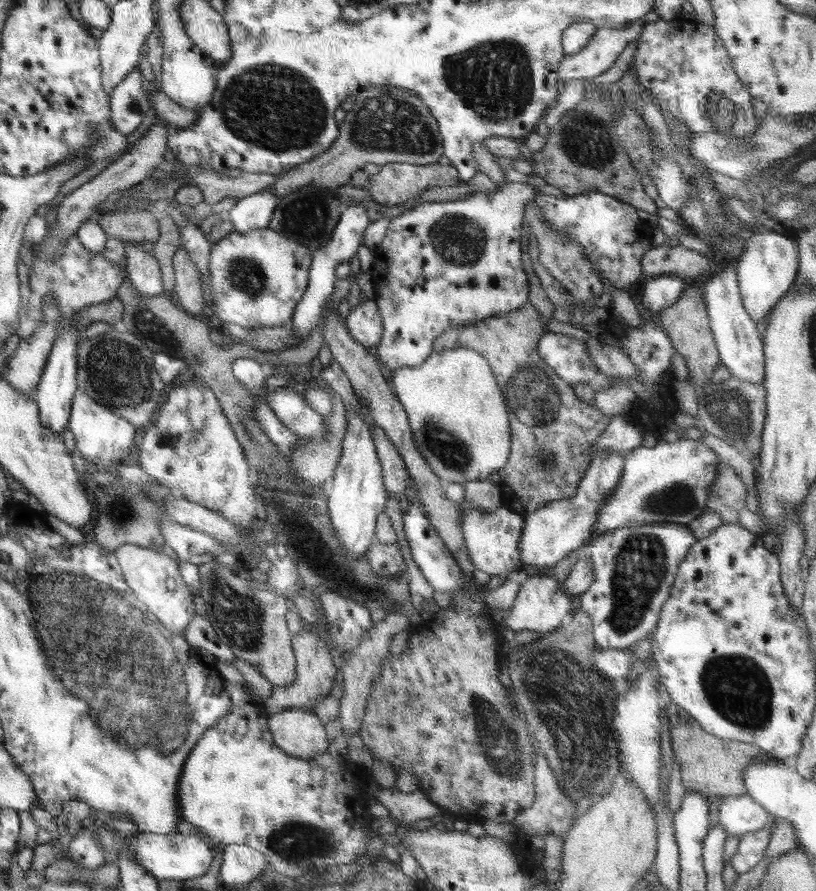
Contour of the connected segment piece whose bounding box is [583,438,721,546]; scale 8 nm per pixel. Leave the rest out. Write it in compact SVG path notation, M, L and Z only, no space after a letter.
M678 438L676 442L661 441L652 447L643 445L625 455L624 474L614 494L599 509L598 520L583 546L590 545L600 533L620 527L652 523L688 525L706 513L708 496L716 482L721 460L704 441Z

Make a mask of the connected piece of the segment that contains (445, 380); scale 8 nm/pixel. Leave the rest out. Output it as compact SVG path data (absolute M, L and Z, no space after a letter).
M454 348L444 352L432 352L420 367L403 367L388 374L396 397L408 417L416 447L436 476L445 483L465 485L470 481L489 479L493 470L502 468L511 451L511 426L508 410L489 362L472 348Z

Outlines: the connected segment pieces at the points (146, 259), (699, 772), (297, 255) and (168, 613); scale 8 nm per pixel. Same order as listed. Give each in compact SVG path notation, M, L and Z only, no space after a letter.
M128 243L125 248L132 287L141 295L153 298L164 293L161 269L157 260L150 254L138 249L138 243Z
M671 704L668 708L672 749L682 769L682 784L686 791L698 791L705 795L746 795L745 771L754 760L760 762L780 761L754 744L722 739L706 733L684 708Z
M270 228L254 229L245 234L233 231L212 246L208 262L208 287L213 312L223 324L239 324L244 328L276 327L290 322L296 306L307 290L312 252L309 248L287 240Z
M124 544L112 553L118 557L132 592L156 619L162 622L164 628L168 628L171 633L182 635L182 630L186 630L196 612L194 611L194 600L192 600L194 593L186 585L178 570L179 560L162 552L156 552L156 550L134 546L134 544Z

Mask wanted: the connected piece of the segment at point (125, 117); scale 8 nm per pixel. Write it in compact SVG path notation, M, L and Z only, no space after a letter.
M137 66L122 83L112 89L110 121L128 136L144 122L144 112L150 110L148 93L142 87L144 76Z

